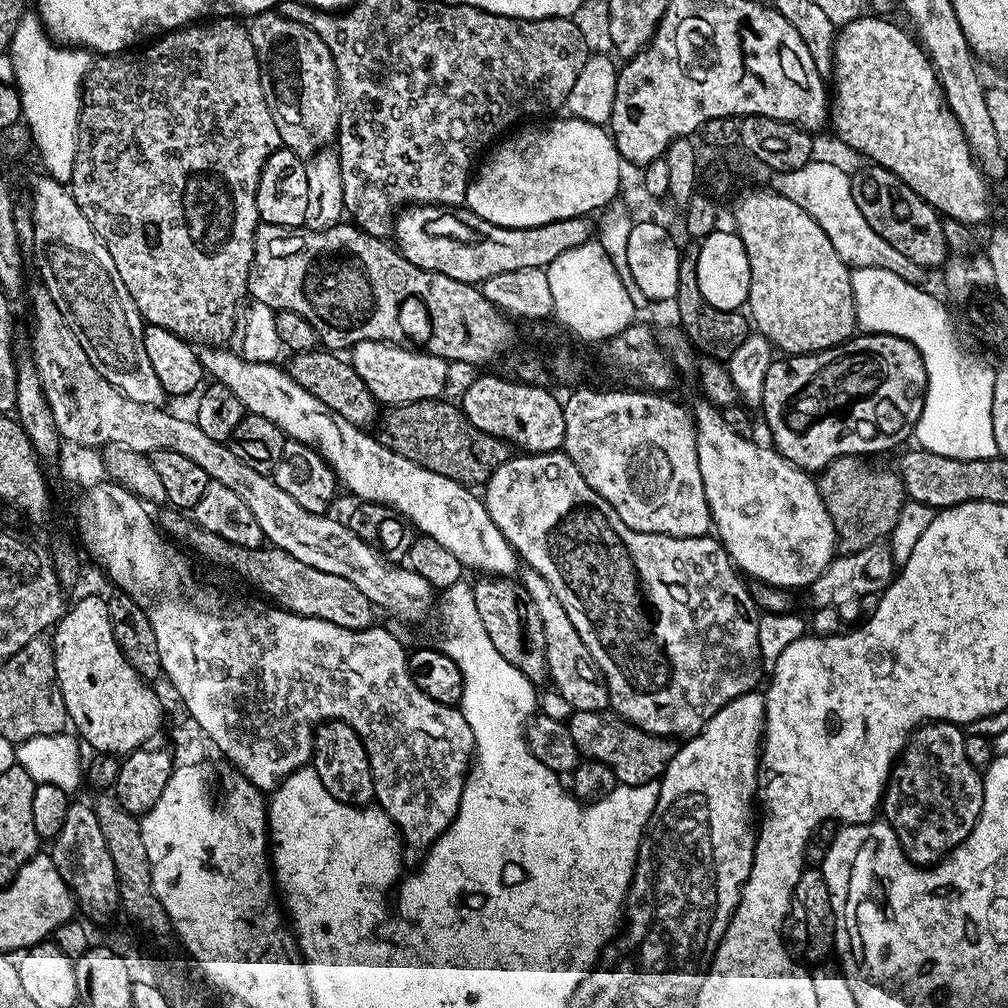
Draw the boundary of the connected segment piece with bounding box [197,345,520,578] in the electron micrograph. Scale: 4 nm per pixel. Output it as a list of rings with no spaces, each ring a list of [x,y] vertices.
[[[215,345],[199,347],[197,356],[205,373],[233,390],[249,415],[266,418],[283,430],[287,439],[315,448],[331,466],[337,481],[358,496],[359,501],[386,505],[399,513],[421,535],[450,550],[465,569],[505,578],[519,569],[518,555],[498,526],[494,525],[483,499],[467,485],[426,470],[410,458],[402,457],[378,438],[377,441],[368,435],[370,433],[365,429],[347,422],[340,414],[334,414],[324,402],[308,390],[303,390],[283,367],[278,368],[275,363],[246,363],[231,349]]]

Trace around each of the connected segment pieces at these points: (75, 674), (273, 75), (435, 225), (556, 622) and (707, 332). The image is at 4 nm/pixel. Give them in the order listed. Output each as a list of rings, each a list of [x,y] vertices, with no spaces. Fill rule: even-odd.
[[[103,595],[84,596],[73,608],[71,605],[56,621],[50,643],[56,667],[56,685],[60,688],[76,736],[85,745],[88,743],[93,748],[91,751],[96,754],[129,754],[144,748],[151,741],[148,739],[160,728],[162,709],[151,683],[141,678],[132,669],[130,662],[126,662],[112,633],[107,599]]]
[[[278,10],[260,12],[251,17],[247,30],[250,42],[254,42],[254,50],[260,63],[262,90],[278,126],[281,145],[301,158],[311,158],[317,152],[327,149],[331,145],[328,143],[337,139],[342,105],[340,86],[336,83],[336,63],[326,42],[322,42],[319,34],[307,28],[305,24],[286,18]]]
[[[414,204],[395,217],[394,244],[422,270],[441,272],[446,278],[479,286],[494,278],[494,274],[506,274],[506,270],[547,269],[558,254],[566,254],[566,250],[574,250],[574,246],[582,246],[593,239],[594,226],[592,230],[590,221],[588,216],[575,216],[542,226],[511,228],[486,222],[464,206],[446,210],[443,204]]]
[[[525,567],[519,573],[518,580],[524,591],[528,593],[528,599],[536,607],[538,618],[542,618],[542,630],[546,634],[548,680],[550,681],[551,687],[558,694],[562,694],[562,698],[566,698],[566,702],[570,702],[573,712],[605,711],[609,707],[609,703],[608,688],[604,685],[604,678],[600,675],[600,669],[597,668],[596,663],[592,660],[590,650],[586,650],[582,638],[578,638],[578,630],[574,630],[574,622],[570,622],[570,618],[566,618],[566,610],[562,610],[562,602],[558,602],[558,596],[554,594],[550,582],[546,582],[546,578],[542,578],[542,574],[538,574],[533,568],[529,567]]]
[[[688,240],[683,243],[678,266],[677,294],[674,299],[676,316],[680,319],[679,327],[697,353],[705,352],[703,354],[705,357],[727,362],[734,354],[734,350],[738,350],[738,346],[742,346],[742,342],[750,335],[750,320],[744,314],[729,314],[718,310],[710,306],[706,298],[702,298],[702,290],[698,290],[698,274],[696,273],[699,254],[701,254],[699,241]]]

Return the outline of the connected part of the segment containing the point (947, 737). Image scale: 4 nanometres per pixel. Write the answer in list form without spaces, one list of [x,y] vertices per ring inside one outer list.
[[[929,722],[920,725],[911,736],[900,754],[882,801],[883,819],[889,821],[898,834],[900,849],[913,864],[931,866],[953,852],[970,834],[980,817],[984,801],[984,781],[981,773],[966,758],[965,733],[955,724]]]

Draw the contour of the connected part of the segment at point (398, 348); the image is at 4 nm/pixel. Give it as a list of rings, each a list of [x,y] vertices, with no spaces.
[[[371,340],[370,342],[358,342],[350,350],[350,363],[352,369],[366,382],[370,394],[374,394],[377,402],[384,406],[409,404],[419,400],[434,400],[441,395],[444,383],[448,380],[449,361],[432,356],[423,350],[413,350],[398,344],[389,344],[387,340]]]

